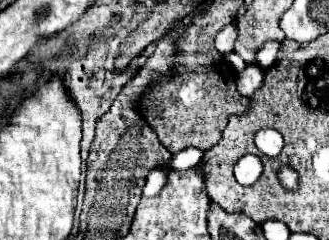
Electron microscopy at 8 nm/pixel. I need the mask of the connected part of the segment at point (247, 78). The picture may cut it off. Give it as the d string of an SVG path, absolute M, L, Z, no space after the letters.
M247 65L247 69L243 69L237 75L237 91L243 97L251 97L251 93L255 93L255 89L259 89L261 83L263 83L263 71L255 69L255 65Z

